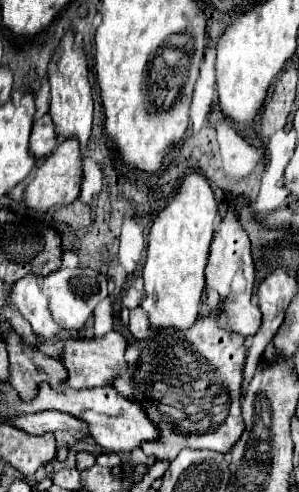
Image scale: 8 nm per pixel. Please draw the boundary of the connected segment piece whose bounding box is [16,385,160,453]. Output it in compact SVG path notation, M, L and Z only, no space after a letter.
M40 385L40 393L36 395L36 399L32 403L16 403L16 413L38 413L44 409L56 409L56 411L64 411L70 413L78 419L88 421L90 425L90 435L96 439L96 443L106 449L106 451L134 451L138 449L144 441L158 441L160 437L160 429L148 419L148 415L144 413L142 405L138 405L136 401L126 399L124 395L120 395L114 387L108 389L68 389L68 391L54 391L50 385Z

